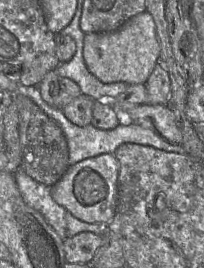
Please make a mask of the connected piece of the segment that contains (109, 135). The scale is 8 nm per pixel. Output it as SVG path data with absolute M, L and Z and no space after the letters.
M19 85L18 93L26 97L29 97L47 114L48 117L50 117L59 125L67 140L70 166L84 159L92 158L101 154L106 153L114 154L116 149L124 143L136 143L151 146L167 152L186 154L181 144L177 145L167 141L154 131L148 128L144 128L132 121L129 121L127 120L127 118L123 118L122 114L121 114L121 123L116 128L111 130L100 129L93 126L92 124L86 126L77 126L66 118L63 109L50 106L43 100L38 86Z

